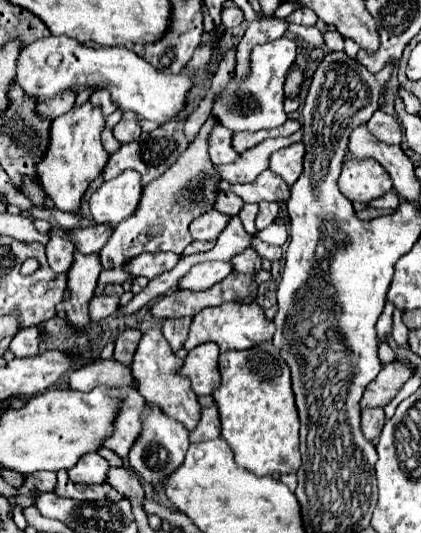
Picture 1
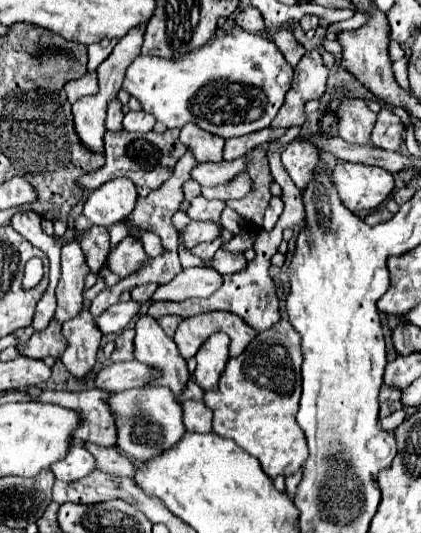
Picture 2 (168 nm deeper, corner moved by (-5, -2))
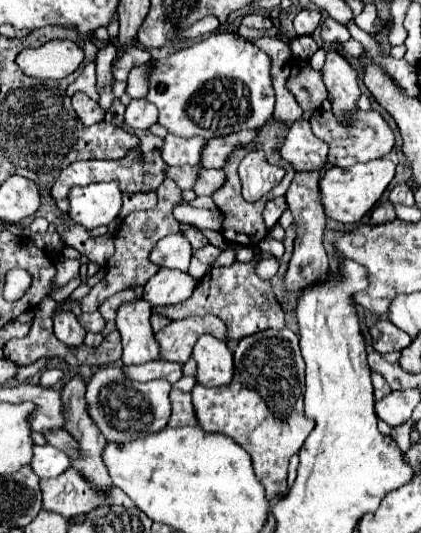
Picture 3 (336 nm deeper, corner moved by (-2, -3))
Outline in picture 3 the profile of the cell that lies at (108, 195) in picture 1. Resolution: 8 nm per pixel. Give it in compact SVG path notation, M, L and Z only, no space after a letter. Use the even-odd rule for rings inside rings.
M115 181L71 187L71 191L67 193L67 201L69 217L87 229L109 225L119 215L123 203L121 191Z

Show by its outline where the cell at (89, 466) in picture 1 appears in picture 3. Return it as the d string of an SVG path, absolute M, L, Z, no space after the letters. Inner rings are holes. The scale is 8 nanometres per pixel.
M35 445L33 459L31 459L31 469L35 469L35 475L39 477L57 477L63 471L67 471L71 465L71 459L63 453L57 451L51 445Z

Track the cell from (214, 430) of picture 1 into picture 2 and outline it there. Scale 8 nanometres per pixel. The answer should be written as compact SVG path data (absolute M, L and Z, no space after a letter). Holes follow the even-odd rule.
M182 402L184 426L188 432L212 432L212 410L204 402Z

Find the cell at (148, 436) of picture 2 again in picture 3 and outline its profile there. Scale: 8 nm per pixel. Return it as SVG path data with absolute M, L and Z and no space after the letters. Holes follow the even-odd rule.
M105 365L97 369L91 379L87 381L87 413L103 433L107 441L117 441L123 443L127 439L133 439L133 435L145 435L153 431L161 431L171 413L169 405L169 391L171 383L167 381L129 381L123 377L123 367L121 365ZM143 407L143 411L141 411Z

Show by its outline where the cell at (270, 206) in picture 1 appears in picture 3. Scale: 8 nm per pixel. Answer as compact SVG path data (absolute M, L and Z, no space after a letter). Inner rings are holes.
M275 197L275 199L271 199L271 201L265 205L265 211L263 211L265 225L271 229L271 227L279 221L279 217L281 217L281 213L283 213L285 209L287 209L285 197Z

